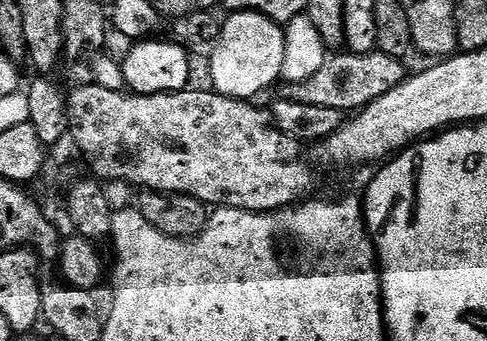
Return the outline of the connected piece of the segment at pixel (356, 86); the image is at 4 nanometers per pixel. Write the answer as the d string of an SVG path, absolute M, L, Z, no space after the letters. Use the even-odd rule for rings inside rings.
M378 49L364 55L335 53L323 62L313 77L300 83L287 83L281 95L284 99L301 101L305 105L322 105L329 109L341 109L345 113L358 113L377 101L377 97L385 97L385 93L403 83L409 74L408 68L403 66L404 60L389 57Z

